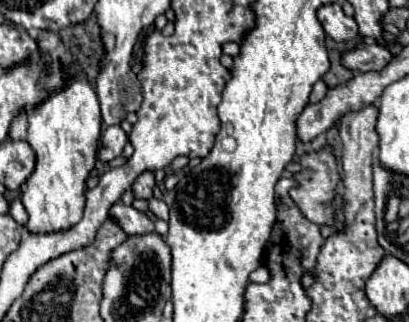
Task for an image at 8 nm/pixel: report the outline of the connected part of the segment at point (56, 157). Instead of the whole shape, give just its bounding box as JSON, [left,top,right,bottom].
[22,71,102,233]

